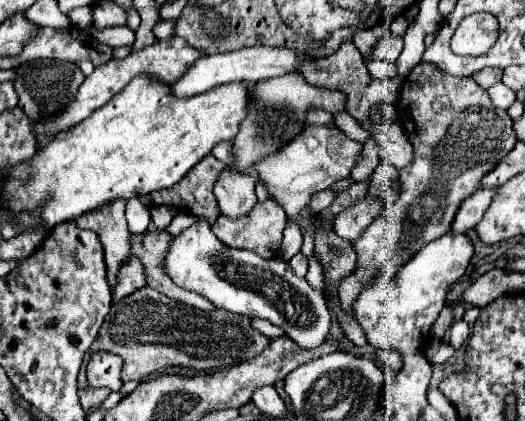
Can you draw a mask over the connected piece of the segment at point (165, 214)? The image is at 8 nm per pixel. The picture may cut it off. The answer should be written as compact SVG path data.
M153 207L151 209L151 219L155 223L155 227L164 230L171 222L177 211L173 211L173 207Z

